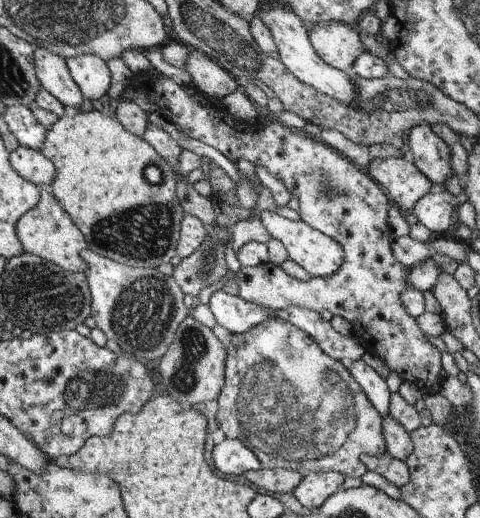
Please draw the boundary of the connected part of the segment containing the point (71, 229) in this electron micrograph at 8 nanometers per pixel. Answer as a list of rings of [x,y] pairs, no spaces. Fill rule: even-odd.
[[[40,192],[40,202],[20,216],[16,224],[16,233],[25,253],[59,265],[66,271],[80,273],[87,270],[88,266],[83,257],[83,250],[88,246],[87,238],[68,212],[64,211],[63,205],[53,192]]]

